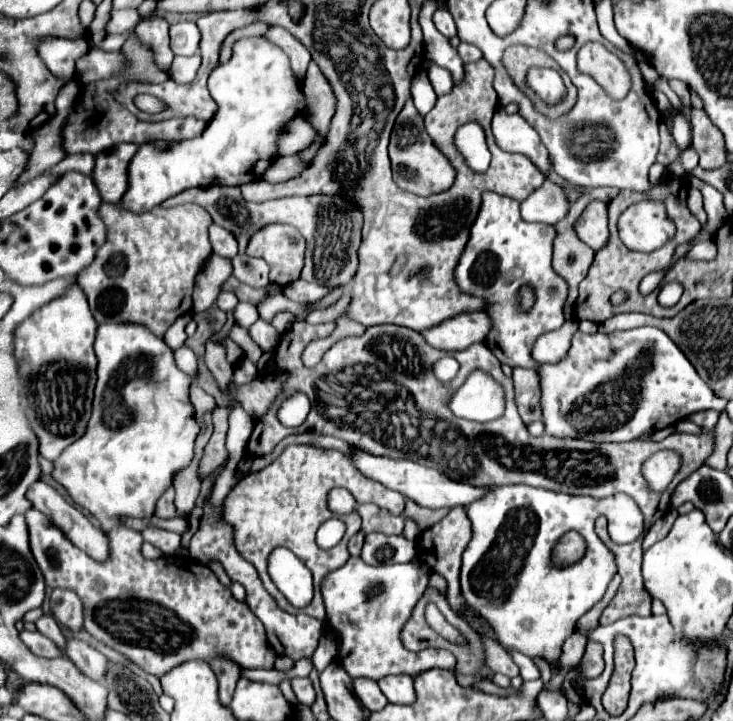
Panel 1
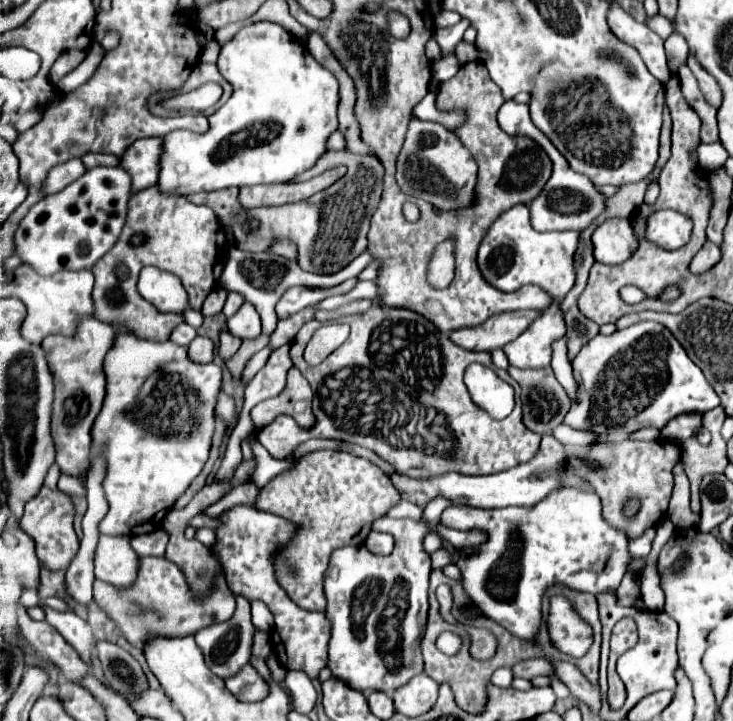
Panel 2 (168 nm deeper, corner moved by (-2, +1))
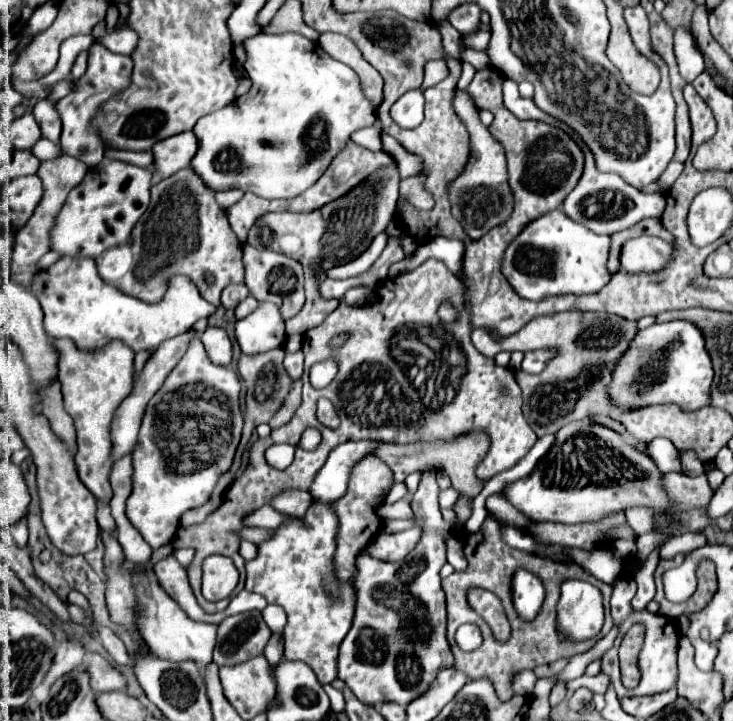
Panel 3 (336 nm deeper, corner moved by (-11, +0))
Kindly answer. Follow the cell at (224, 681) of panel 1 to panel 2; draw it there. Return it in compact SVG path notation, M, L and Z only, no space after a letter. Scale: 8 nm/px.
M237 595L237 611L235 615L225 621L225 623L217 623L217 625L211 625L207 629L201 629L197 635L195 635L195 641L199 645L199 649L203 651L205 655L205 663L207 667L221 679L227 679L227 677L233 677L235 673L239 673L239 669L243 665L249 663L249 657L251 657L251 645L253 645L253 623L251 623L251 611L249 611L249 601L245 597L239 597Z

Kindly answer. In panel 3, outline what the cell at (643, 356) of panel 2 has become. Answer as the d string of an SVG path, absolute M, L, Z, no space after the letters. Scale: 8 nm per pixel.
M676 320L654 324L640 330L626 356L614 368L614 380L608 388L612 404L638 408L650 404L678 404L682 410L700 410L710 404L710 384L714 368L706 350L704 334L694 322Z

